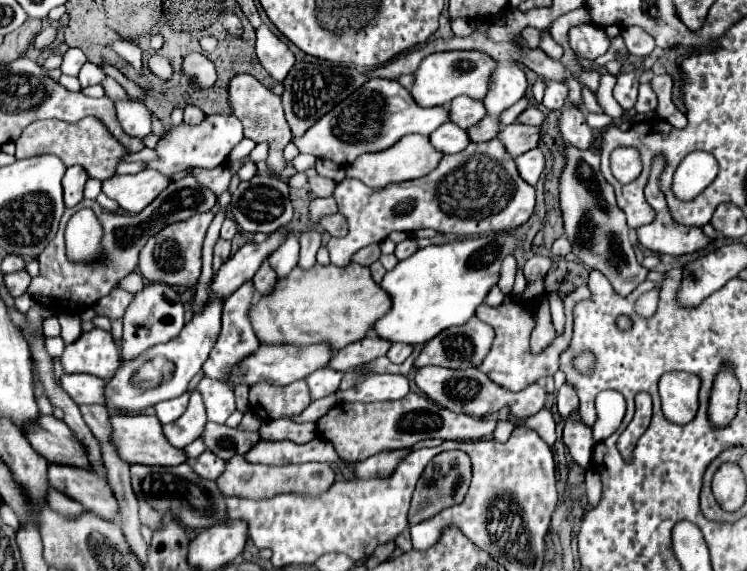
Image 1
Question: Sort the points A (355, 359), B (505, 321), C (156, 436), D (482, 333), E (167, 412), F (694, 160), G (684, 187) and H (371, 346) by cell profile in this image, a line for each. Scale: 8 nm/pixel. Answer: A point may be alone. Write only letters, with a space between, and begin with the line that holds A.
A H
B
C
D
E
F G

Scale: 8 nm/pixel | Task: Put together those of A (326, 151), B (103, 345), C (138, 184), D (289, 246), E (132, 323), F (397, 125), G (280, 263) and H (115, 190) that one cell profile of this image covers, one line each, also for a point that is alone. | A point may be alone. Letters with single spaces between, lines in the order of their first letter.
A F
B
C H
D G
E

